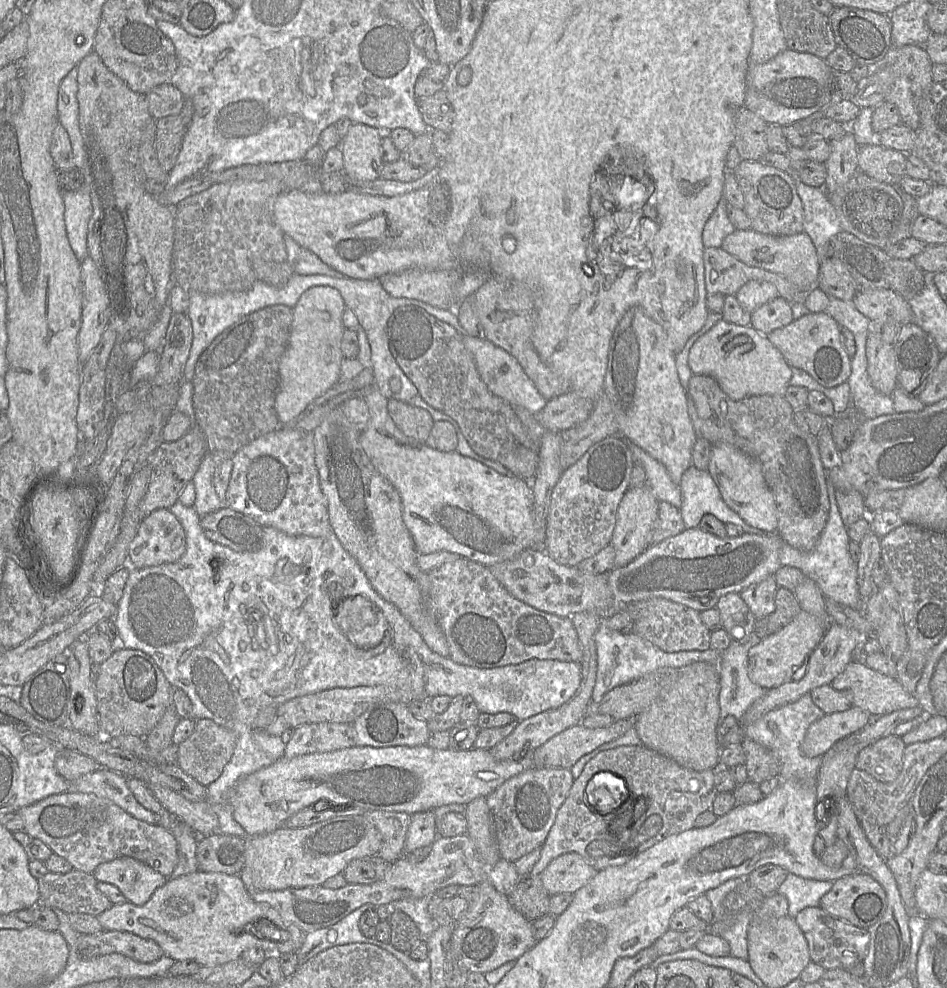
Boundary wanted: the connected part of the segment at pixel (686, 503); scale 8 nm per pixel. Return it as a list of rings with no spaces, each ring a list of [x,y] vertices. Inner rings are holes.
[[[690,466],[683,473],[679,486],[682,491],[680,511],[685,529],[698,528],[702,517],[711,514],[724,524],[732,523],[741,527],[744,533],[764,534],[763,531],[748,525],[725,503],[707,470]]]

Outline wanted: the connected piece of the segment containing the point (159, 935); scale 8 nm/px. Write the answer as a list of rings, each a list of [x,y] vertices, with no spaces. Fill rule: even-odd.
[[[196,871],[168,881],[152,894],[143,905],[136,906],[130,902],[113,904],[109,909],[96,916],[104,931],[127,931],[144,939],[155,941],[163,950],[164,955],[175,961],[191,960],[201,967],[217,966],[239,959],[241,954],[250,948],[260,948],[267,956],[280,956],[296,953],[302,946],[305,933],[296,925],[281,917],[280,913],[268,903],[256,902],[248,893],[240,875],[227,875],[216,872]],[[258,918],[270,919],[264,923]],[[255,922],[257,926],[270,924],[271,928],[286,930],[290,938],[285,942],[259,939],[250,934],[245,925]]]

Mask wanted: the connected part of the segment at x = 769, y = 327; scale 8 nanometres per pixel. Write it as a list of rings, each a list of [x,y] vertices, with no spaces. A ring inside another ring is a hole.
[[[776,298],[762,304],[751,313],[750,325],[763,335],[782,328],[793,321],[791,304],[784,298]]]

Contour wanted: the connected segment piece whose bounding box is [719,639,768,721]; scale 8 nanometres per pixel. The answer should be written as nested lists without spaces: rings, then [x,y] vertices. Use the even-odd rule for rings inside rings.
[[[754,639],[748,644],[731,641],[729,647],[721,653],[719,664],[721,720],[731,715],[740,721],[747,709],[768,690],[753,683],[747,672],[749,649],[759,641],[760,639]]]

